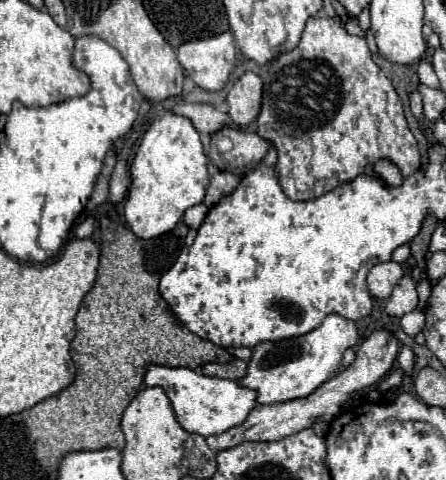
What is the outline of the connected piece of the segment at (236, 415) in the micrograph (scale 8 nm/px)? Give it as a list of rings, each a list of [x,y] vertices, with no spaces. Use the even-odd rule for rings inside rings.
[[[150,365],[150,367],[146,367],[146,373],[144,373],[144,385],[146,387],[162,387],[166,397],[172,403],[178,423],[188,433],[196,433],[202,437],[228,431],[230,427],[242,423],[246,419],[246,415],[258,405],[256,393],[250,389],[238,387],[236,381],[220,379],[220,377],[206,377],[188,367]]]

